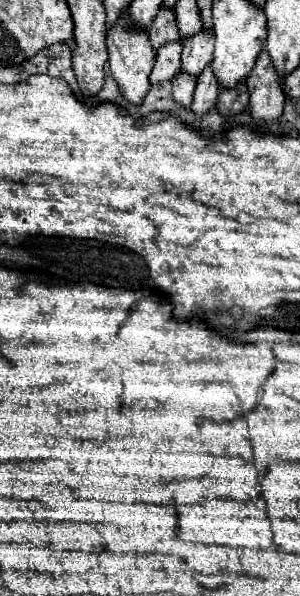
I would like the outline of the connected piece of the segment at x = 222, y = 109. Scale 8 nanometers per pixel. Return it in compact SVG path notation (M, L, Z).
M245 81L237 83L237 87L233 87L233 89L221 87L219 91L221 93L219 93L219 99L217 99L217 109L225 117L233 117L233 115L241 113L249 103L249 93L247 93Z

